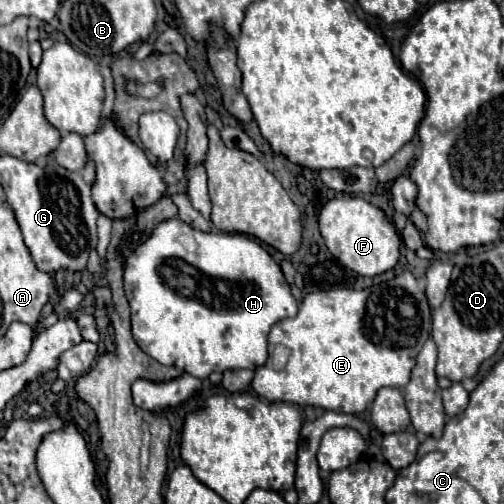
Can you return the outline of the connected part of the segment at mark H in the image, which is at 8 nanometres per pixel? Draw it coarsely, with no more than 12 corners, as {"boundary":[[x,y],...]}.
{"boundary":[[163,221],[125,263],[137,345],[257,369],[295,317],[257,239]]}

